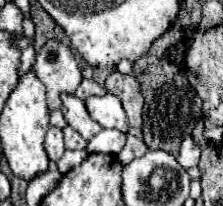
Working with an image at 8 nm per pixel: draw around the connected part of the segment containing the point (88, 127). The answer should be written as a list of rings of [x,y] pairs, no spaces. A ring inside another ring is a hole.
[[[62,95],[62,113],[64,113],[64,119],[68,121],[68,125],[78,131],[86,141],[92,139],[102,127],[92,121],[92,117],[88,115],[86,111],[86,105],[82,99],[74,97],[74,95]]]

